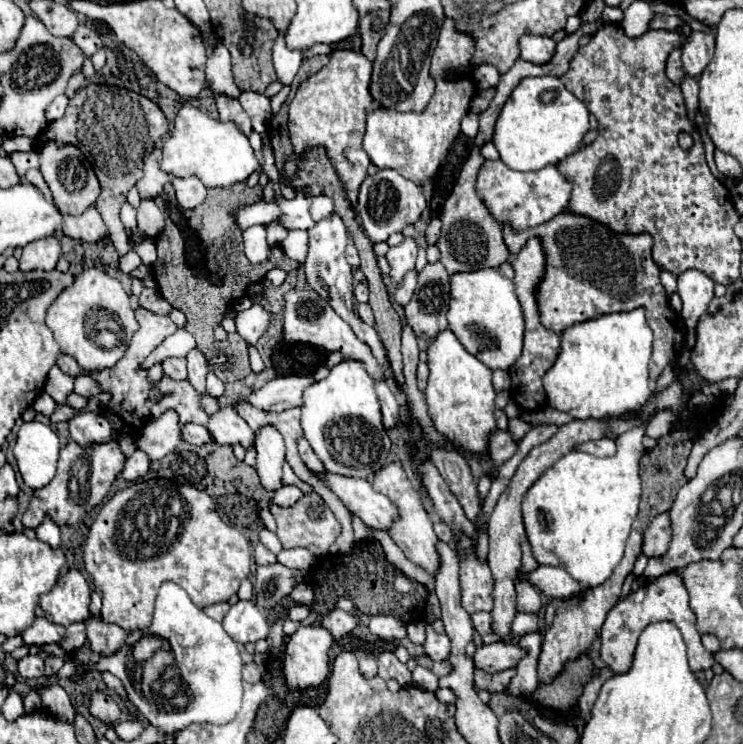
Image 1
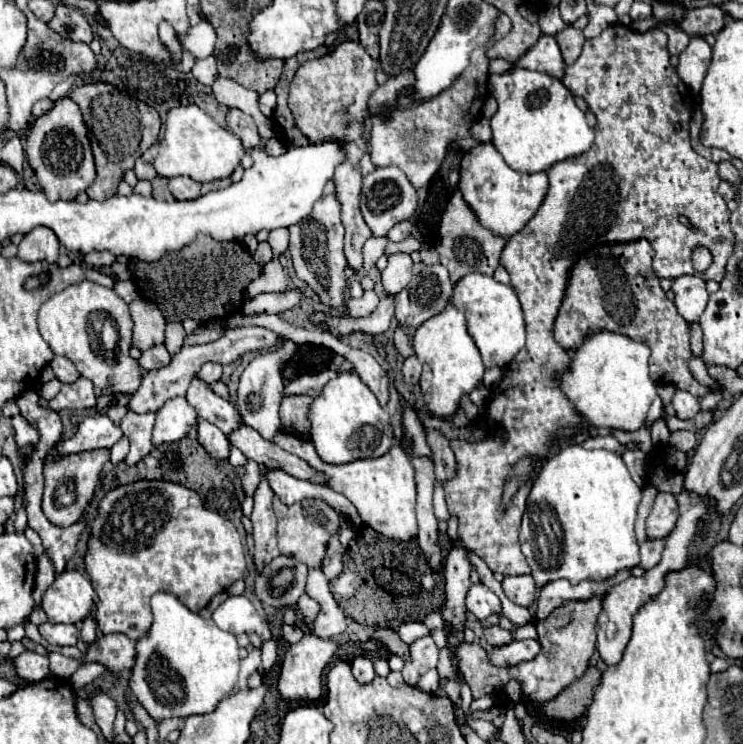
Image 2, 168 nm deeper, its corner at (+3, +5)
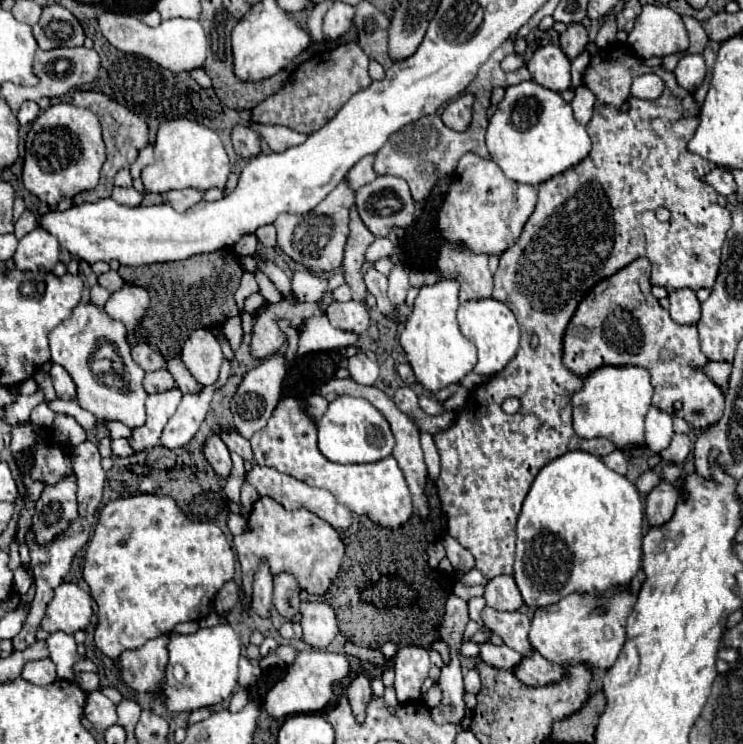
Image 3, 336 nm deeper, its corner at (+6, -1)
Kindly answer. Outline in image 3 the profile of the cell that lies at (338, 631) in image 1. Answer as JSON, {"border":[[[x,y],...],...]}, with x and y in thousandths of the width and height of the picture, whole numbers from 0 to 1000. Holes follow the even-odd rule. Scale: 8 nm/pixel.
{"border":[[[405,809],[405,844],[408,844],[408,863],[421,871],[440,871],[448,858],[456,852],[454,831],[448,817],[440,809]]]}

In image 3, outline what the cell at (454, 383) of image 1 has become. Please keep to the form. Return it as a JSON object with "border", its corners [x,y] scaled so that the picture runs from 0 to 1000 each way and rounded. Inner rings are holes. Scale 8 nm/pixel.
{"border":[[[594,374],[585,384],[569,384],[553,425],[545,433],[545,444],[537,454],[550,489],[556,492],[561,513],[580,530],[607,516],[620,516],[620,511],[639,495],[642,489],[642,468],[626,454],[615,435],[615,401],[618,384],[610,376]]]}

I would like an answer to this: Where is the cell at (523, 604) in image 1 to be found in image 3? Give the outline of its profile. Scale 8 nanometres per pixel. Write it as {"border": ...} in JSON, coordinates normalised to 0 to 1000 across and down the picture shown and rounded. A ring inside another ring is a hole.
{"border":[[[669,774],[658,780],[658,785],[653,788],[653,806],[661,817],[682,820],[682,823],[690,823],[707,815],[690,774]]]}

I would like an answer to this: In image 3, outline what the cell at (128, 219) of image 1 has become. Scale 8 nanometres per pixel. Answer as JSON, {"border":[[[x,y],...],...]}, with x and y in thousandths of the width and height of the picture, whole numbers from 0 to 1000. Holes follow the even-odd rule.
{"border":[[[152,253],[149,266],[168,274],[168,277],[184,277],[192,269],[192,263],[182,253]]]}

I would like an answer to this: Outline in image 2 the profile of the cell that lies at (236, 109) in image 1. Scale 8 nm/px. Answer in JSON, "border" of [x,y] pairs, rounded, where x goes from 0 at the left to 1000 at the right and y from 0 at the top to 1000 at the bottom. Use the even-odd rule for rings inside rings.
{"border":[[[310,145],[304,161],[307,161],[307,172],[323,185],[323,191],[326,191],[326,196],[331,202],[347,199],[353,194],[350,180],[347,180],[347,172],[345,172],[339,156],[323,151],[320,145]]]}

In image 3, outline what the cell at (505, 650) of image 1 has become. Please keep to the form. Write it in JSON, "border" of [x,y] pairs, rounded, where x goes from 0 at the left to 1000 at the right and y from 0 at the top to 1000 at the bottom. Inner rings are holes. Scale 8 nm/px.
{"border":[[[715,874],[712,882],[701,884],[701,890],[693,895],[690,906],[712,922],[731,922],[731,919],[752,914],[758,909],[758,895],[744,892],[736,884],[731,884],[723,874]]]}

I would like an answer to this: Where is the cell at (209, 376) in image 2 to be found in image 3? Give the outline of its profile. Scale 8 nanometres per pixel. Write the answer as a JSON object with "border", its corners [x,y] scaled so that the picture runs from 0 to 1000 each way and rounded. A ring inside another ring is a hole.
{"border":[[[279,441],[262,444],[246,462],[244,481],[268,516],[284,519],[292,513],[300,473],[284,444]]]}

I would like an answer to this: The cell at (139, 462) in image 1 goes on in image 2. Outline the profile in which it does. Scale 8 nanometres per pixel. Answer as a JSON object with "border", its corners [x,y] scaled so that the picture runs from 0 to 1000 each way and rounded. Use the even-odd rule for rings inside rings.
{"border":[[[172,554],[164,562],[164,581],[175,591],[175,608],[170,613],[170,624],[180,626],[188,621],[207,599],[205,599],[205,575],[207,575],[210,554],[197,554],[197,556],[183,556]]]}

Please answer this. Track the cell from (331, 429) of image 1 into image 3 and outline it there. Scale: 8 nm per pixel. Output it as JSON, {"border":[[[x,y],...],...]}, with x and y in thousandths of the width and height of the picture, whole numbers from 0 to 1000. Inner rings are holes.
{"border":[[[454,532],[448,540],[443,540],[440,554],[427,567],[427,581],[432,610],[454,624],[507,621],[521,616],[532,599],[524,567],[515,562],[515,556],[499,540],[478,532]]]}

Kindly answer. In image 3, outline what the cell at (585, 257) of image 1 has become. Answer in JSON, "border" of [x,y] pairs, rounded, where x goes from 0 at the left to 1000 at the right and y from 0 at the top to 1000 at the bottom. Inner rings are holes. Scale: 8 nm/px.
{"border":[[[857,347],[793,390],[760,444],[758,489],[782,508],[798,492],[812,492],[814,487],[868,492],[882,522],[879,546],[903,556],[906,543],[917,538],[919,551],[911,559],[922,562],[933,575],[952,575],[973,556],[973,530],[941,497],[952,487],[952,478],[941,468],[938,438],[908,433],[887,411],[887,403],[876,395],[873,371],[876,352]]]}

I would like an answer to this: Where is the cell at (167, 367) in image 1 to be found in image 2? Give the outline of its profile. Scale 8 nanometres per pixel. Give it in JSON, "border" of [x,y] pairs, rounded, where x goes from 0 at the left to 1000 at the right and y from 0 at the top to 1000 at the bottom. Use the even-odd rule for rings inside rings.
{"border":[[[221,462],[210,465],[210,468],[199,468],[191,473],[188,478],[188,492],[194,497],[213,497],[213,495],[221,495],[226,487],[229,487],[229,476],[226,470],[221,468]]]}

